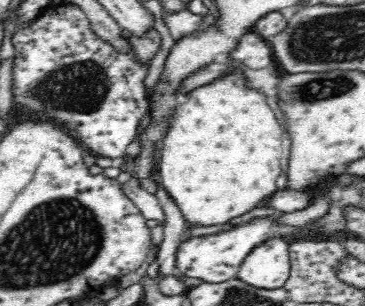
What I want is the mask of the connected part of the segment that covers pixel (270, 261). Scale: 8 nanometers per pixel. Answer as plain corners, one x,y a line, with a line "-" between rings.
270,235
265,241
255,246
247,255
240,265
238,278
242,281
265,289
277,289
283,286
290,274
290,253
288,248
292,240
286,239
284,235

